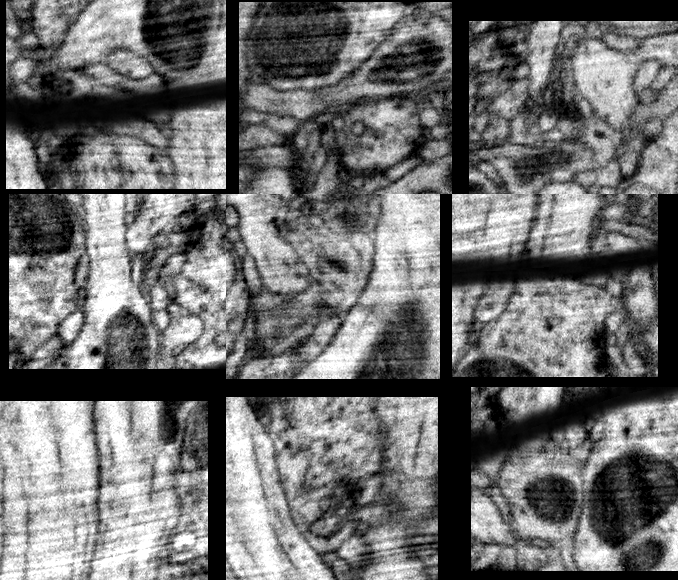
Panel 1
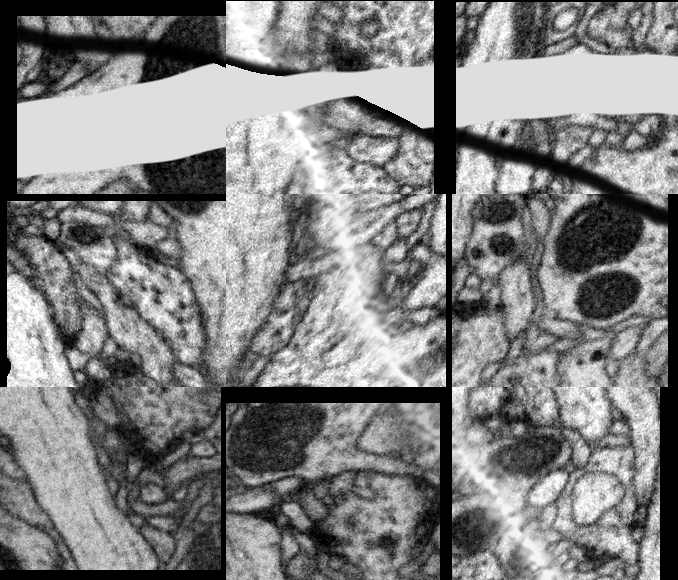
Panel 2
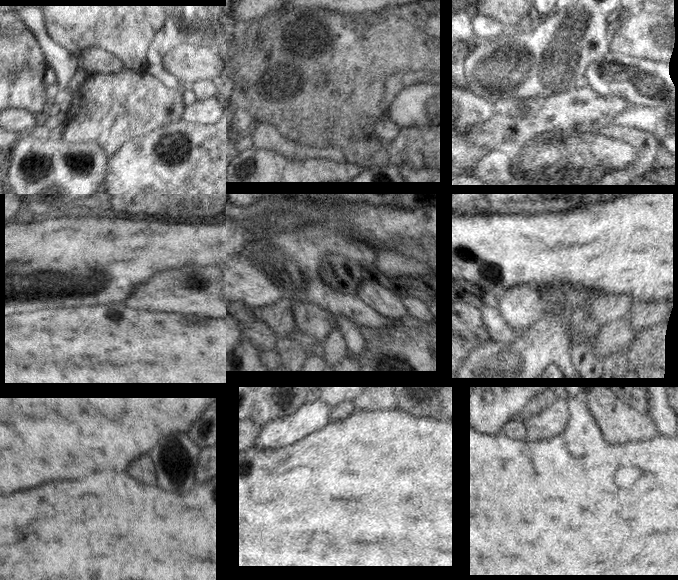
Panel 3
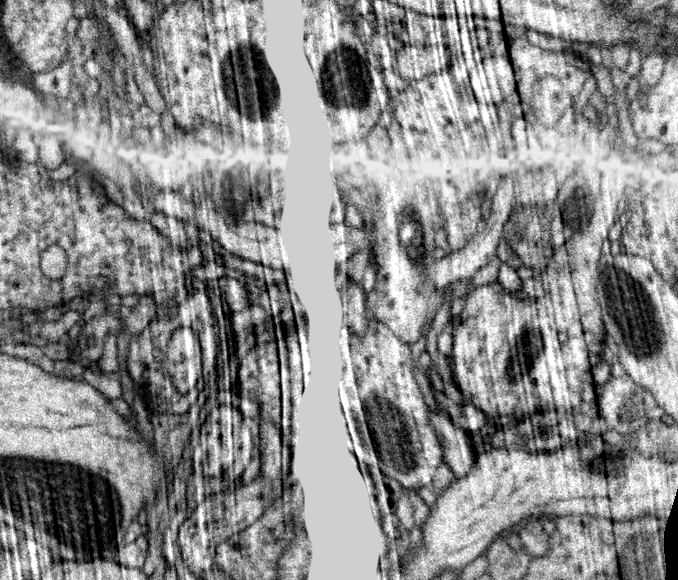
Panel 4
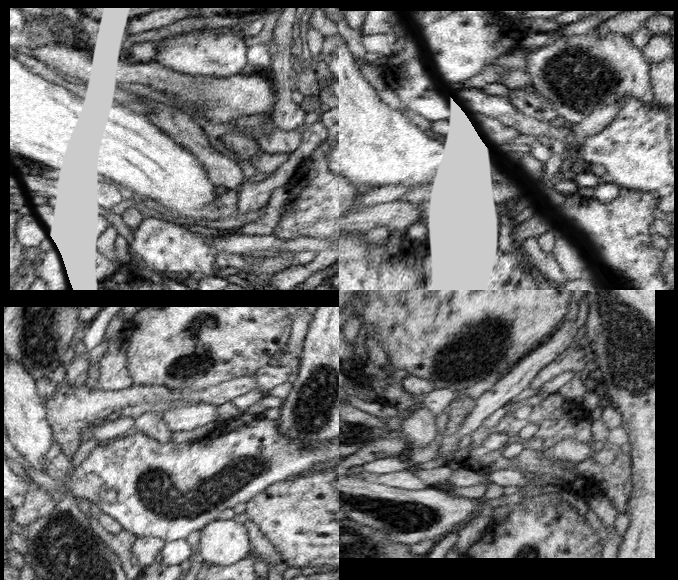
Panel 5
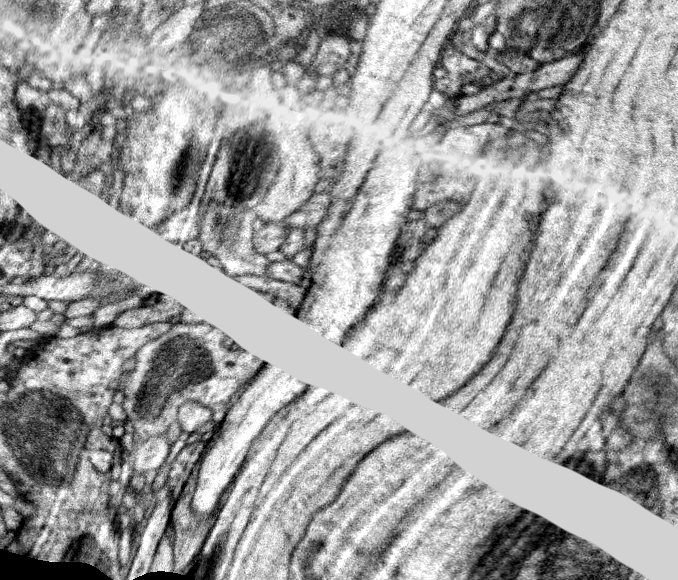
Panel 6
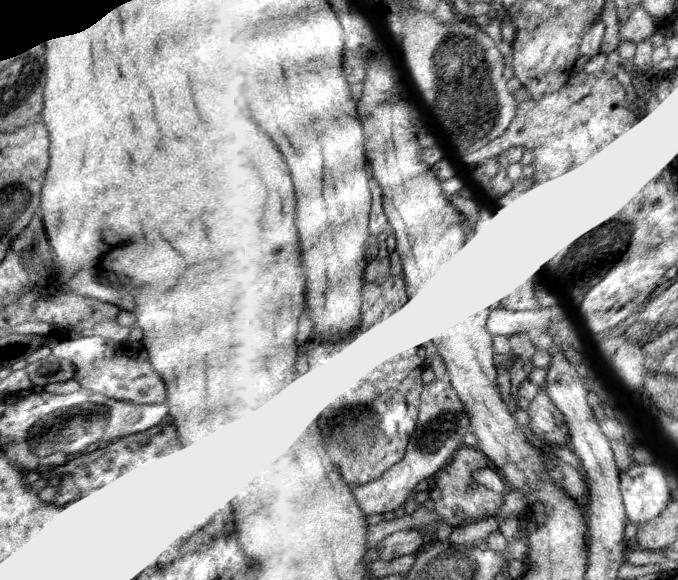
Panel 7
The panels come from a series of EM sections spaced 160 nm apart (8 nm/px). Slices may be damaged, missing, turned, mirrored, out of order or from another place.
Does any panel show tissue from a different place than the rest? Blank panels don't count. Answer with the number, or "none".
3

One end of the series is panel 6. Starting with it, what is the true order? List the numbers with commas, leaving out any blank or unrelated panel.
6, 7, 1, 2, 4, 5

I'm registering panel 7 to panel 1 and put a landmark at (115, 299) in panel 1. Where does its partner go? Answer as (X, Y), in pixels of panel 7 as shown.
(430, 33)

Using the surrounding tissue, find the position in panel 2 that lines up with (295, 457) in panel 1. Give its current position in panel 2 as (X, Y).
(108, 433)

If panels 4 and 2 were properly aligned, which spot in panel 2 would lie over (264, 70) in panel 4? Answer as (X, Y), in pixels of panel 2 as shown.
(611, 247)

